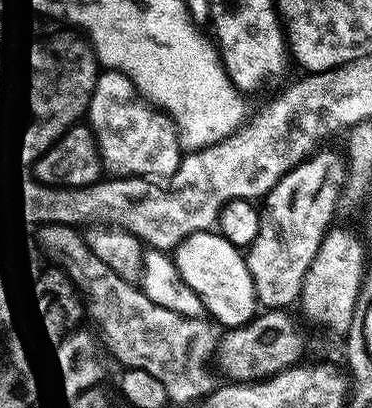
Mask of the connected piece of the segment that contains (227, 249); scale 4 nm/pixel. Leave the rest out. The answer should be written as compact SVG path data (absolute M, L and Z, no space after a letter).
M221 231L198 232L184 238L184 242L173 249L172 259L184 282L201 297L205 309L219 325L238 328L254 319L260 305L246 257L243 249L230 242Z

